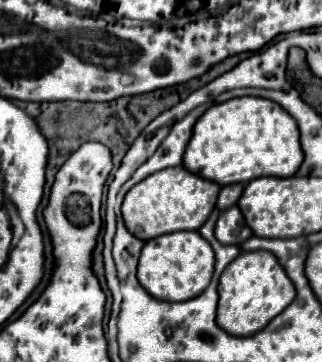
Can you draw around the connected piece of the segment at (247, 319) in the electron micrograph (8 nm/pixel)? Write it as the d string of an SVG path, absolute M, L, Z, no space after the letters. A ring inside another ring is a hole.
M268 250L242 252L232 264L228 264L220 276L218 294L220 302L216 322L222 330L236 336L256 334L296 298L292 280L286 276L278 258Z

